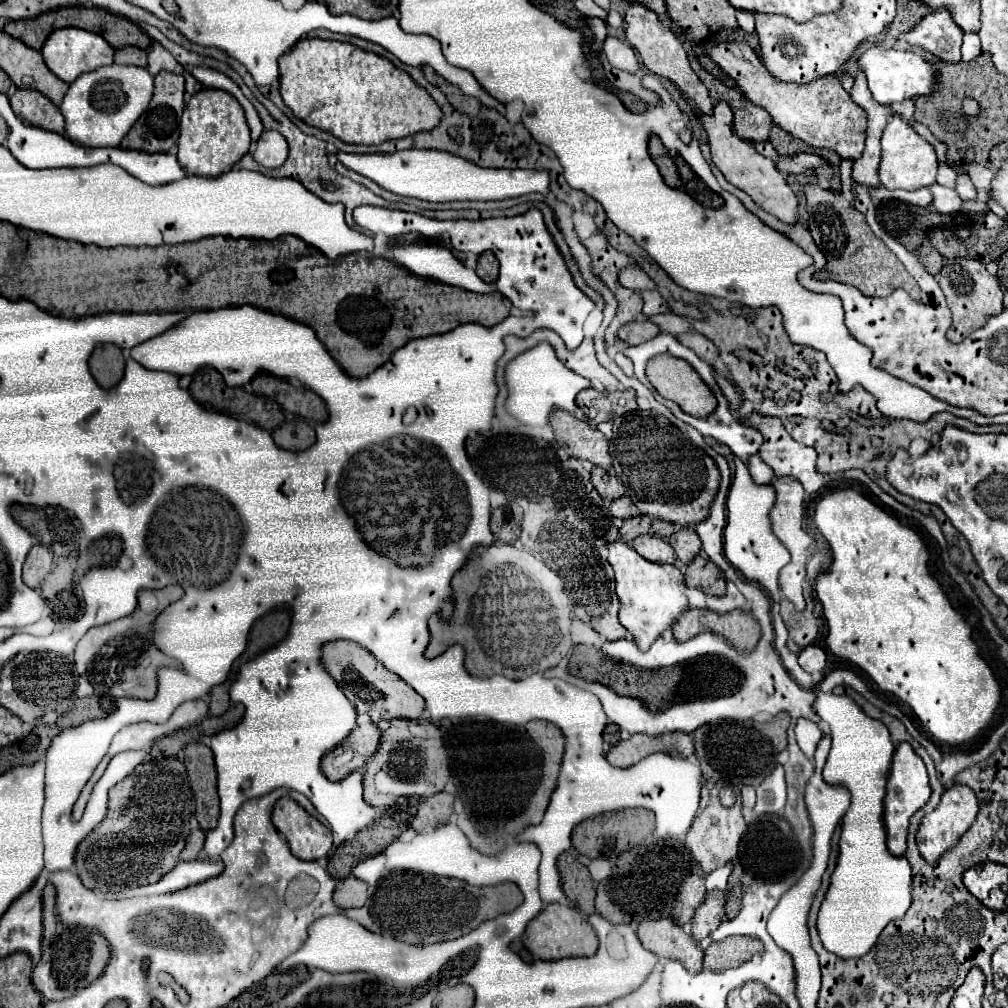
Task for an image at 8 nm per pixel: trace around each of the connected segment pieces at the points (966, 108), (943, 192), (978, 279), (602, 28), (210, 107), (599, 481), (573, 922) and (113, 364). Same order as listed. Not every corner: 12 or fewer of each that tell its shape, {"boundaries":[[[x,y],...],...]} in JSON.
{"boundaries":[[[964,99],[962,113],[970,119],[980,115],[976,99]],[[928,187],[938,213],[960,211],[962,199],[950,187]],[[948,259],[938,283],[958,343],[998,313],[1002,289],[986,265]],[[598,17],[588,19],[590,29],[596,33],[594,51],[602,49],[606,39],[606,23]],[[202,89],[182,113],[178,163],[218,177],[248,153],[228,91]],[[592,467],[600,497],[612,501],[626,493],[622,481],[602,467]],[[546,905],[522,941],[544,961],[588,957],[598,937],[578,907]],[[98,345],[88,365],[104,389],[124,375],[124,355],[116,345]]]}

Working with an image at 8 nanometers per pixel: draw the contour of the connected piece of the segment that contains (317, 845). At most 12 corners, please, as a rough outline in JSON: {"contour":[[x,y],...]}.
{"contour":[[282,797],[274,827],[298,859],[324,859],[332,831]]}

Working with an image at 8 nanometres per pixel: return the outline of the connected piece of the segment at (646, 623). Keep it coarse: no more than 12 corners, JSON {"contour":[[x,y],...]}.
{"contour":[[608,543],[620,623],[640,651],[688,609],[674,563]]}

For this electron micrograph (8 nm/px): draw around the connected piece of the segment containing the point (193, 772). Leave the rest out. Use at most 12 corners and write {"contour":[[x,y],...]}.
{"contour":[[184,747],[184,765],[196,797],[200,827],[220,815],[212,749]]}

